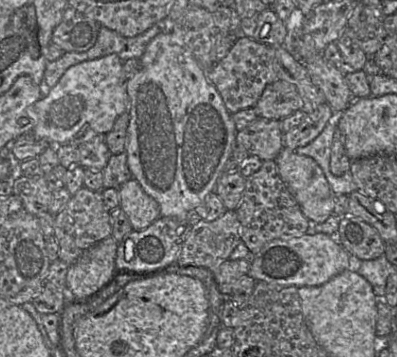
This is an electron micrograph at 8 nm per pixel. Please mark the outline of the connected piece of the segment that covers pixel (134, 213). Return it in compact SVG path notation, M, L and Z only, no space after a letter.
M131 177L119 187L120 208L127 215L133 230L141 231L160 217L159 204Z

